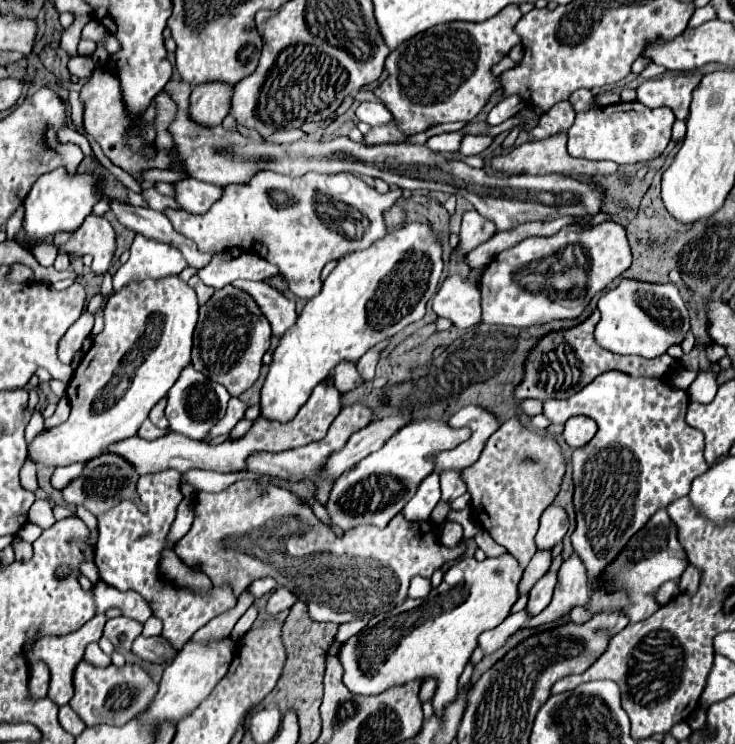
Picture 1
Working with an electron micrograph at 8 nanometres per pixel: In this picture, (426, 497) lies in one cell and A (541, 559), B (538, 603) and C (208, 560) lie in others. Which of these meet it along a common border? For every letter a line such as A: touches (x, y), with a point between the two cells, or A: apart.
A: apart
B: apart
C: touches (412, 521)

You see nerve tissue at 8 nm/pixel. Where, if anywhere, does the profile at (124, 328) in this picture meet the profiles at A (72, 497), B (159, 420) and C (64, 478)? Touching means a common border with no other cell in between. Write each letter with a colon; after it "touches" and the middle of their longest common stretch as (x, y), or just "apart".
A: touches (95, 456)
B: touches (155, 405)
C: touches (69, 464)

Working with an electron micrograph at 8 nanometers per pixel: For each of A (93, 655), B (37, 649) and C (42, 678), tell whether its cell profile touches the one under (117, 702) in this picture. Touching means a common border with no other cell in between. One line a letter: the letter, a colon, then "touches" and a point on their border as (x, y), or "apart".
A: touches (95, 665)
B: touches (72, 681)
C: apart

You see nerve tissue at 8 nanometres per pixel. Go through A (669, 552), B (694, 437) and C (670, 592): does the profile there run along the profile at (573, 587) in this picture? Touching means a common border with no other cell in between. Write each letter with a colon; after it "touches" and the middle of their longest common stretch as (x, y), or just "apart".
A: touches (589, 596)
B: touches (584, 569)
C: apart

